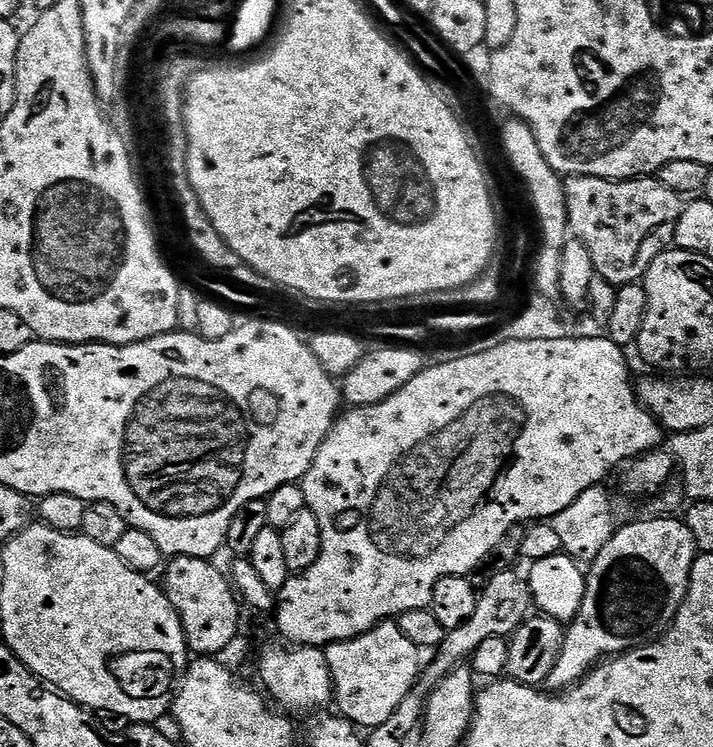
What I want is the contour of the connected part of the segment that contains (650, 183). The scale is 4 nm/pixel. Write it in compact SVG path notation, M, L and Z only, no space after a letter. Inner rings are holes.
M569 176L564 180L568 226L571 235L584 244L593 260L595 275L617 286L643 281L654 258L666 251L663 240L671 241L676 223L684 213L682 198L670 186L662 186L658 178L607 180L597 176Z

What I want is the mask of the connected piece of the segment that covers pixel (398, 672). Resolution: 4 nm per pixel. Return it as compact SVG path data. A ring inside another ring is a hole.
M396 622L377 624L369 632L355 636L352 640L339 640L329 644L324 648L324 653L332 675L334 704L335 707L340 707L337 708L339 715L343 716L345 720L349 720L353 726L360 727L361 724L364 730L382 726L382 722L386 722L386 718L390 718L390 714L394 714L394 710L398 710L402 698L406 698L406 694L410 694L410 690L422 675L421 649L416 648L414 642L410 642L410 638L406 638L406 634L402 634L400 625Z

